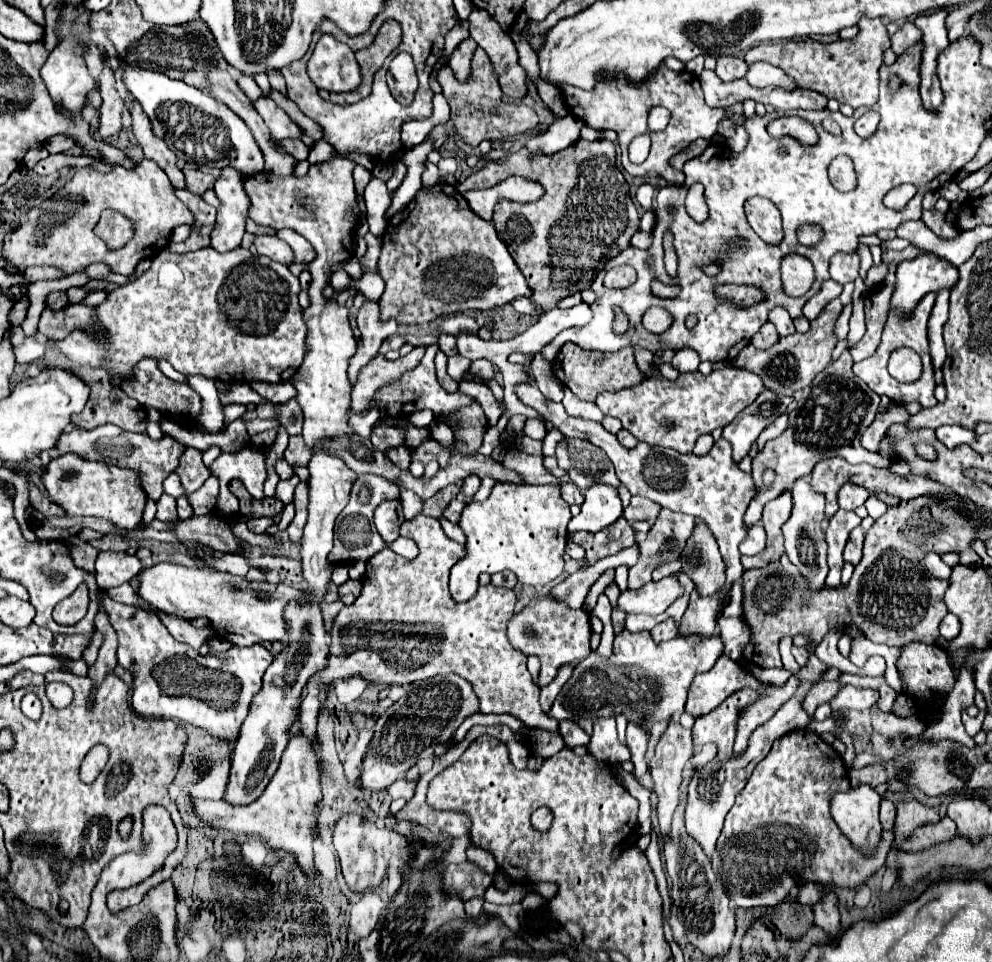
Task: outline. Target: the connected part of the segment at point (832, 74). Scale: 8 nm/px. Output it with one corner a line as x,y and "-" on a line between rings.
860,20
860,32
852,40
838,40
834,44
820,44
812,38
768,42
750,48
744,60
748,64
768,62
782,68
790,78
794,78
796,88
816,90
838,102
848,102
852,108
872,108
878,100
878,70
886,48
890,48
890,38
882,20

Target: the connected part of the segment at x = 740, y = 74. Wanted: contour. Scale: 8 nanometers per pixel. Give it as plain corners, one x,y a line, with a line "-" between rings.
720,56
718,58
718,66
716,66
716,74
730,82
730,80
738,80
738,78
744,78
748,72
748,64
742,60
742,58
736,58
736,56

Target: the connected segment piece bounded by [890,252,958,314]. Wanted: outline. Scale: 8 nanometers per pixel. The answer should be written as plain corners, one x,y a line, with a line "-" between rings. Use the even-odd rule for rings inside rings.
924,252
918,258
900,262
890,308
908,314
924,294
950,288
954,280
958,280
958,268
934,252

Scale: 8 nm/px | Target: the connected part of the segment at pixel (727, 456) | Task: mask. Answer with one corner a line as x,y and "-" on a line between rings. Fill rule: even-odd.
516,384
514,390
526,406
532,406
534,410
538,410
564,436
588,438
592,444
602,448
608,454
608,458
612,460
612,464
616,468
616,476
630,490
630,494
650,498
656,504
660,504
662,508
670,508
674,512
684,512
684,514
702,518
708,524
708,528
712,528
716,542
720,546
722,558
726,562
726,592
728,592
730,584
736,578
740,578
744,572
744,568
740,564
738,546
748,536
750,526
746,526
744,514
746,514
750,500
754,498
754,492
756,492
752,476
742,472
738,468
738,464
734,462
732,448
730,448
728,440
718,438
714,442
712,450
704,456
696,456
692,452
680,454
680,452
674,452
672,448
648,446
646,442
640,442
632,450
626,450
624,446
620,446
616,436
610,434
602,424
594,424
590,420
580,420
580,418
568,416
562,404
546,400
536,386

